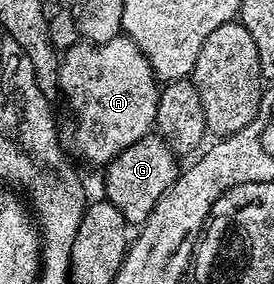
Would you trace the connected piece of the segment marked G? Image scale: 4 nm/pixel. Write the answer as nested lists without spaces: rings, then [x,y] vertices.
[[[148,135],[137,139],[133,147],[125,147],[121,155],[107,162],[103,177],[103,189],[106,200],[121,211],[128,226],[139,227],[149,219],[150,212],[157,206],[158,200],[169,192],[171,185],[181,172],[180,158],[158,135]]]

